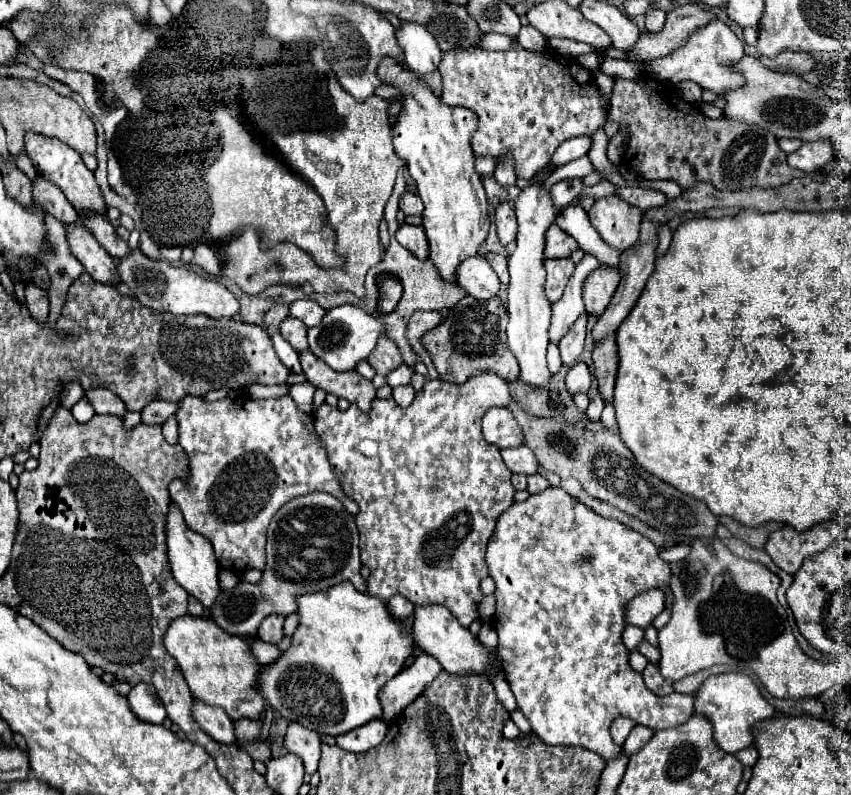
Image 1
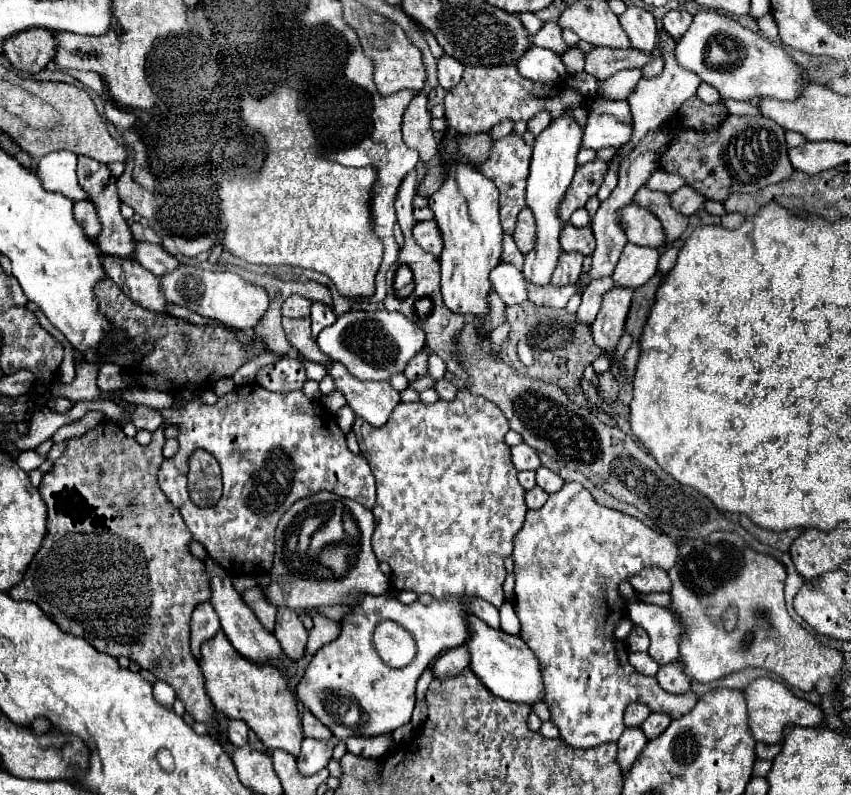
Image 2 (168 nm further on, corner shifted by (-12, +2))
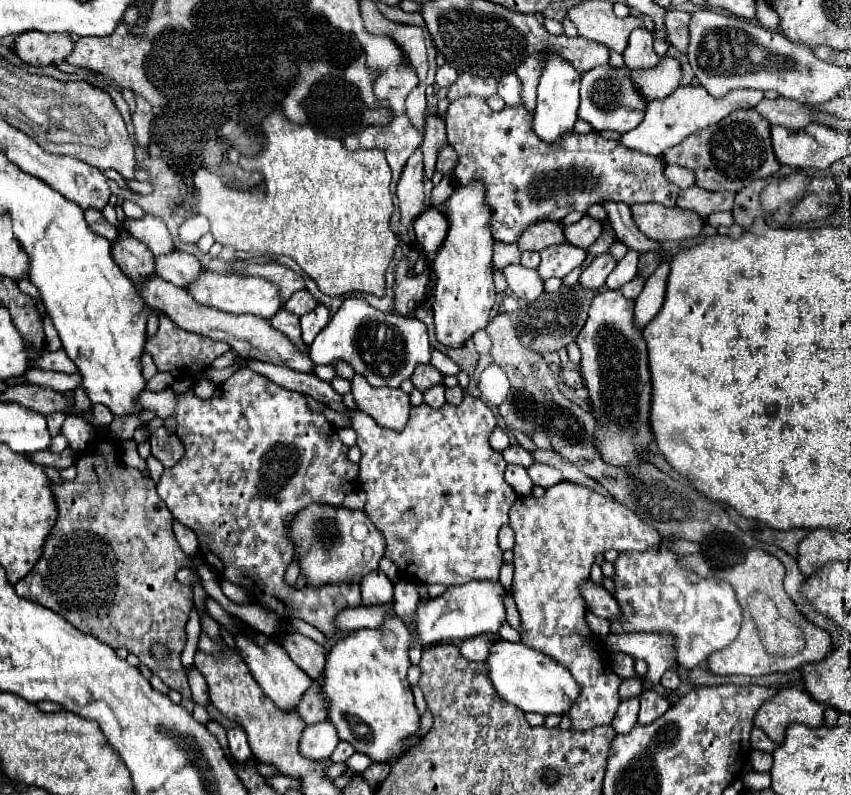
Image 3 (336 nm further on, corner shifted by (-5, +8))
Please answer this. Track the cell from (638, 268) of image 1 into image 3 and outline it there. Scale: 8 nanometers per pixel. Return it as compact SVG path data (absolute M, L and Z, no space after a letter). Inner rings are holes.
M461 97L451 103L451 107L445 113L445 125L447 125L447 139L455 147L459 155L459 163L455 167L455 179L461 185L467 185L471 181L481 181L485 185L485 201L491 209L493 221L489 221L489 229L495 241L501 243L517 243L521 233L543 219L549 221L561 221L565 215L579 211L587 213L591 205L605 201L635 205L635 203L661 203L661 205L675 205L675 199L679 195L679 187L673 185L663 169L665 159L663 157L651 157L639 151L633 151L625 145L619 145L617 141L607 141L599 133L575 133L569 131L561 137L557 143L541 141L533 131L533 111L527 111L525 105L519 107L507 107L499 113L491 111L487 101L481 97Z

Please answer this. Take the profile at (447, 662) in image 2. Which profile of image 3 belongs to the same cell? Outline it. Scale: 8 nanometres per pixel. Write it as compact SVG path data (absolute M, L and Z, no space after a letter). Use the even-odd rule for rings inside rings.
M483 633L483 635L477 635L477 637L469 637L465 639L459 649L463 653L465 659L469 661L485 661L491 653L491 645L501 641L501 635L499 633Z

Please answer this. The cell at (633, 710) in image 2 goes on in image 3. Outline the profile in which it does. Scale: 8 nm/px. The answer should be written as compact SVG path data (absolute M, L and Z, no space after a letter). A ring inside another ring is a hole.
M629 677L629 679L623 679L621 685L619 685L619 695L625 699L625 697L637 697L641 693L641 679L637 677Z

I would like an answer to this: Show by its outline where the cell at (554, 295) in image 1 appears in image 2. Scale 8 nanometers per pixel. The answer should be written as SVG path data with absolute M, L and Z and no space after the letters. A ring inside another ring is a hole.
M562 251L560 259L558 259L558 267L556 267L554 277L552 277L552 285L564 287L564 285L576 283L580 273L582 273L582 263L584 263L584 255Z

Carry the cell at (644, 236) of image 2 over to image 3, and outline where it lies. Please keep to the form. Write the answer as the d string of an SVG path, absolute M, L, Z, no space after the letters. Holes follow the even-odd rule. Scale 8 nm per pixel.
M645 203L633 205L631 211L637 227L657 243L695 239L701 235L705 225L705 217L677 205L665 207L659 203Z

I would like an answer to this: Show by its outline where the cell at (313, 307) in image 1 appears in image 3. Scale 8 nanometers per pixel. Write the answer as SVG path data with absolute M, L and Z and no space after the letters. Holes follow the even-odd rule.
M317 305L317 309L313 309L311 313L301 317L301 331L303 331L303 343L311 345L313 339L317 337L317 333L329 323L331 315L327 311L325 305Z

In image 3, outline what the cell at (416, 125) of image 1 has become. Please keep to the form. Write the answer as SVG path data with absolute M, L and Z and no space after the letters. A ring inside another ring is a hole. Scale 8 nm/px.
M469 183L465 187L457 185L453 195L445 203L445 209L445 215L449 219L449 233L433 261L437 285L431 309L435 317L437 341L447 347L463 347L475 331L485 329L491 319L491 309L495 305L491 263L493 237L489 233L491 211L485 205L481 183Z

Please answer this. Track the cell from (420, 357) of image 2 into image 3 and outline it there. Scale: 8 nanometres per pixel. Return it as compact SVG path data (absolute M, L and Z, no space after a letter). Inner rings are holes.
M417 365L411 381L419 391L425 391L433 385L443 385L443 375L433 365Z

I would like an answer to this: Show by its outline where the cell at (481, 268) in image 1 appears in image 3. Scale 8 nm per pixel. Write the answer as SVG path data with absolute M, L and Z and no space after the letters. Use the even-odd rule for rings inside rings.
M509 265L503 271L509 289L525 301L535 301L543 293L543 279L535 269L527 269L523 265Z

